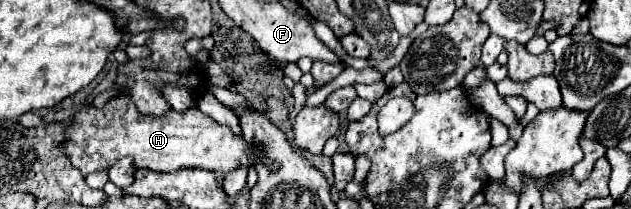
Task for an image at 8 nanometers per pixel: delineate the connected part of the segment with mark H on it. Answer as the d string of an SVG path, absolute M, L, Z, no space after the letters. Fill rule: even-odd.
M127 95L111 97L103 109L97 109L93 103L79 109L69 123L69 131L65 131L61 151L69 155L73 167L77 167L85 177L93 171L111 167L123 157L131 157L137 169L145 167L151 171L199 167L205 171L225 173L239 165L249 167L255 163L255 149L243 137L233 135L229 127L215 123L197 107L187 111L167 111L163 117L151 117L141 115Z

